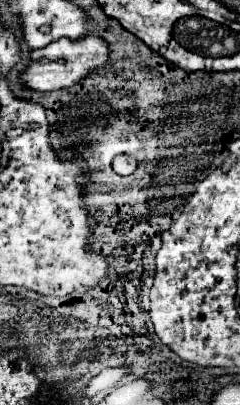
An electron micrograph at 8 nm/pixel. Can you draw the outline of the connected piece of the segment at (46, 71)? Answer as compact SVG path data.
M89 35L81 41L59 39L55 43L49 43L43 49L35 49L31 53L31 65L29 65L27 73L23 75L23 81L29 89L35 89L35 91L69 89L69 87L81 83L91 71L103 67L107 63L107 59L109 59L109 47L97 35Z

